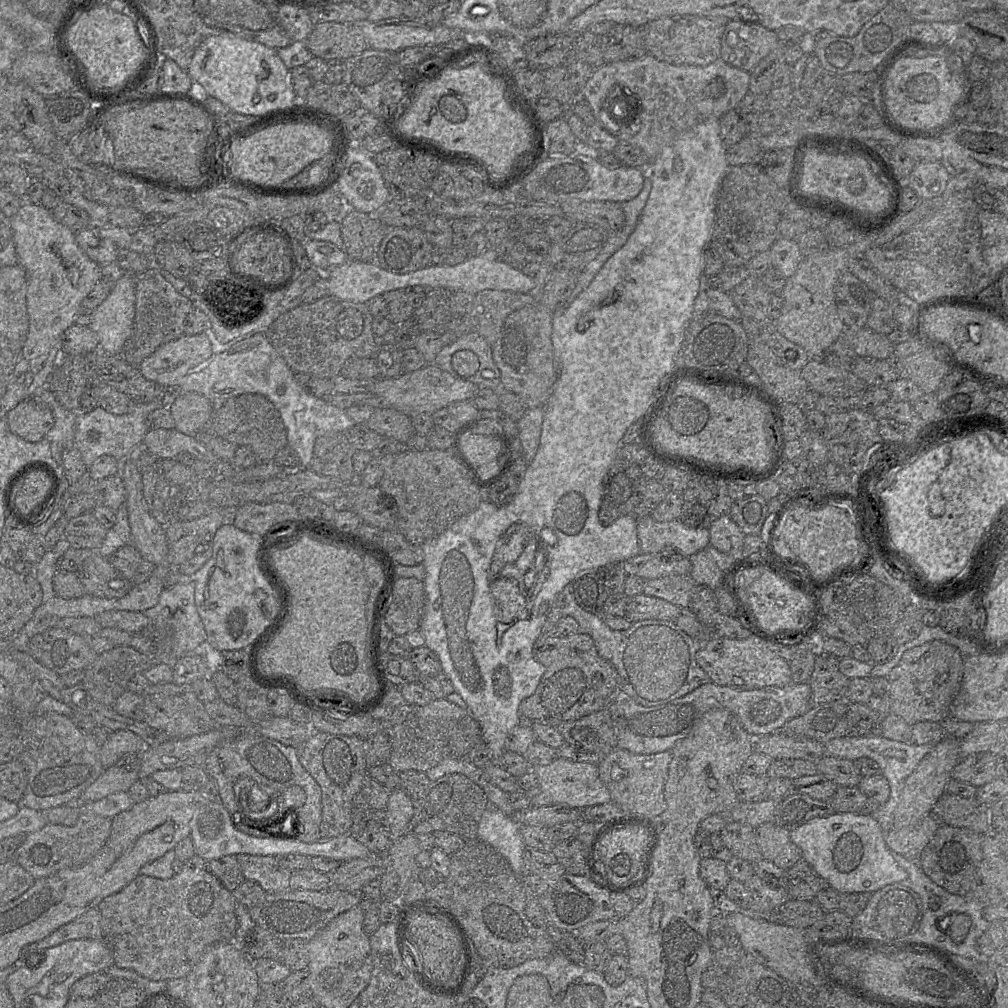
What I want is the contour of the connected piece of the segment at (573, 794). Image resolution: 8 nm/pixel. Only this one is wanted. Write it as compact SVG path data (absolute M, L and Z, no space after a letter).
M557 757L549 763L533 766L533 770L538 776L539 787L550 795L553 804L584 809L612 801L608 788L599 777L596 764Z

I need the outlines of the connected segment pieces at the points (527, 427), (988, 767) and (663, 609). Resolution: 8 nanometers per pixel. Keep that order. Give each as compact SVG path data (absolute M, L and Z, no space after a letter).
M537 407L527 408L522 418L517 421L518 438L522 446L523 457L527 467L537 453L543 419L544 407Z
M996 751L975 753L958 762L952 771L952 779L978 788L998 778L997 764Z
M641 593L629 599L625 618L631 623L646 619L676 621L680 611L679 606L669 601Z

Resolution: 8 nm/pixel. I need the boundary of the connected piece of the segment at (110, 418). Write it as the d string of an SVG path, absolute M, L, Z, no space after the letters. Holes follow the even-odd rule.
M169 396L158 398L149 403L135 403L134 409L124 415L115 415L98 406L91 412L78 412L75 422L75 438L73 446L76 447L86 464L86 472L90 474L91 465L102 455L109 455L118 461L134 458L135 454L142 449L142 443L146 433L150 430L147 418L151 412L169 405ZM90 432L97 432L98 439L92 440Z

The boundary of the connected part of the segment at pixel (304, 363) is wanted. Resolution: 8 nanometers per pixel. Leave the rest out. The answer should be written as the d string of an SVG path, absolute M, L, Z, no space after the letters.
M333 296L301 304L284 312L265 335L294 373L334 379L350 358L375 358L379 339L372 330L373 315L366 303L355 303Z

